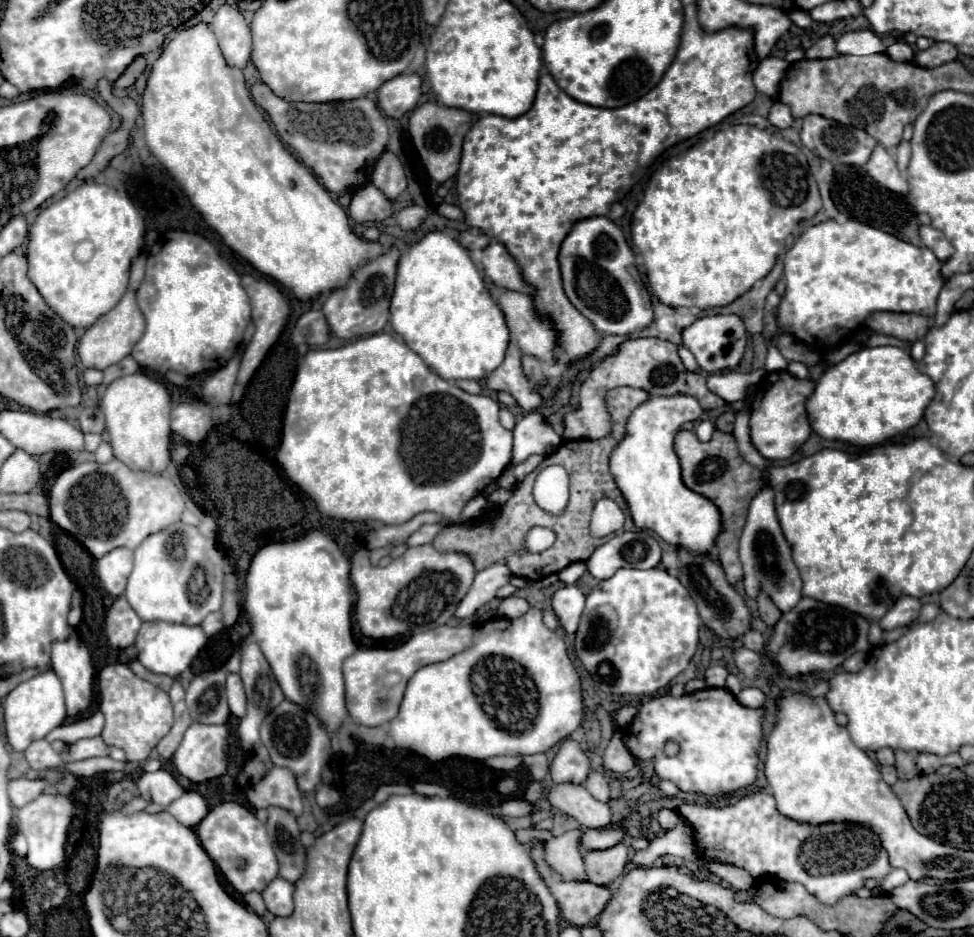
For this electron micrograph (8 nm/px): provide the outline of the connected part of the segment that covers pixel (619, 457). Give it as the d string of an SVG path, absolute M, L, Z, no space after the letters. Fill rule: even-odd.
M692 395L648 397L626 423L626 435L610 455L610 473L628 501L636 527L660 535L666 543L682 545L692 553L710 553L720 533L720 511L706 497L692 493L680 477L674 437L686 421L696 421L702 407Z

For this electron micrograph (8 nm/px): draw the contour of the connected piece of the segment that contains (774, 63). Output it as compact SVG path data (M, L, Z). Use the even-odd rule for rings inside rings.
M766 57L760 61L758 69L754 71L754 85L760 93L776 99L778 87L788 69L788 61L780 57Z

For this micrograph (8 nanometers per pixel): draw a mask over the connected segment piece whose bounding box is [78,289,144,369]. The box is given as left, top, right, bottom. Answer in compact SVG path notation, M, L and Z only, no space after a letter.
M128 289L112 311L102 315L92 327L86 329L86 333L82 335L82 339L78 343L80 361L88 369L106 369L106 367L122 361L126 355L130 355L132 347L142 337L142 333L144 333L144 315L140 313L140 307L136 305L136 291Z

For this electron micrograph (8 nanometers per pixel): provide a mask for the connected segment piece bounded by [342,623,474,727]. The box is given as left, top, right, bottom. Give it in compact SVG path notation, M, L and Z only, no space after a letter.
M474 623L464 625L440 625L440 629L430 629L412 635L406 643L394 649L358 649L344 661L344 681L346 681L346 709L354 723L366 727L380 727L390 723L404 697L406 681L416 673L416 669L446 661L448 657L464 651L472 643Z

